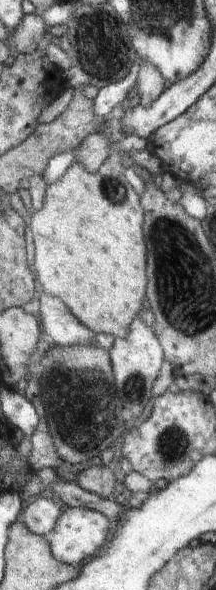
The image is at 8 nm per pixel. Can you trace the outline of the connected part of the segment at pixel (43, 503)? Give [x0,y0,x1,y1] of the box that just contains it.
[19,497,61,537]

